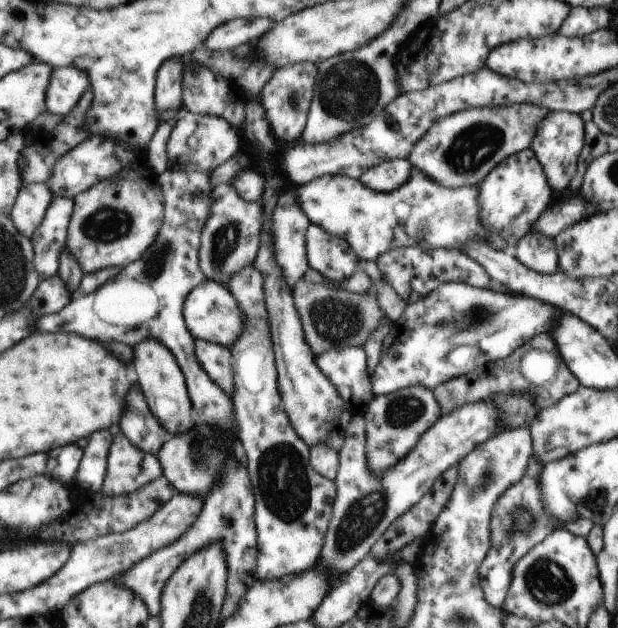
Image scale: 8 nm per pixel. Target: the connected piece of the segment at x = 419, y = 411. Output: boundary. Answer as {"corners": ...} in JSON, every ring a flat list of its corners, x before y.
{"corners":[[423,385,404,388,396,393,378,395,363,414,367,468,372,475,386,473,417,446,420,436,442,416,442,406,433,390]]}

